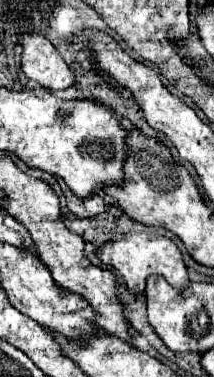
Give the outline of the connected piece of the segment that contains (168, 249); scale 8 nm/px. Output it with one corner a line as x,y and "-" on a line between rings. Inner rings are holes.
141,232
141,234
119,234
115,240
109,240
101,246
97,250
97,256
101,258
103,264
109,264
115,270
115,274
119,274
125,280
127,290
131,294
143,294
145,280
151,274
161,274
177,290
187,288
187,284
191,284
181,250
177,248
177,244
173,240
159,236
159,234
145,234
145,232

